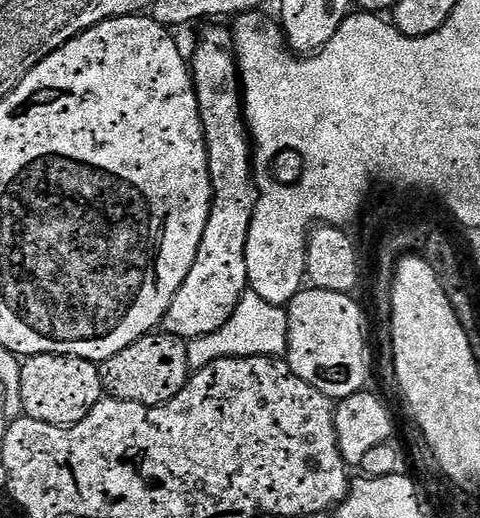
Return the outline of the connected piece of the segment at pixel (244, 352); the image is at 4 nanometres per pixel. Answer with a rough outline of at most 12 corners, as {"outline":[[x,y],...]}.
{"outline":[[247,292],[216,332],[189,343],[191,371],[282,356],[288,316]]}

